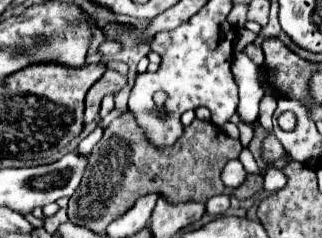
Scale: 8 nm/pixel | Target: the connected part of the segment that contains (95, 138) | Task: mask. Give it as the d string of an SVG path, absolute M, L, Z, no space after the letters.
M97 117L95 120L97 122L97 127L93 132L91 132L79 145L77 145L77 153L79 155L89 155L89 151L95 147L95 145L100 141L101 137L103 136L104 129L102 128L100 121L101 118Z

